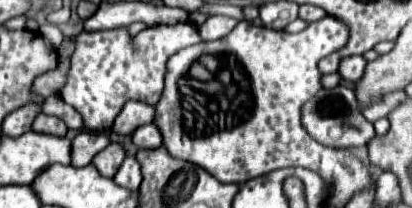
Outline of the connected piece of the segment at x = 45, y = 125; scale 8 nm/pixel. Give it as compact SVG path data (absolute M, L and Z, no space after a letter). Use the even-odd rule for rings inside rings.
M39 113L37 115L37 121L33 121L33 131L63 137L67 133L67 127L65 127L65 123L61 119L51 117L51 115L45 115L45 113Z

